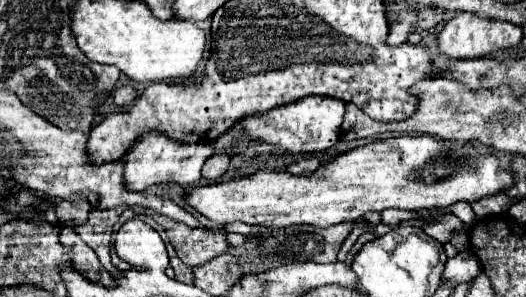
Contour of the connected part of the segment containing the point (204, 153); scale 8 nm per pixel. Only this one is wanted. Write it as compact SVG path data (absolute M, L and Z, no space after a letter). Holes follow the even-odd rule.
M152 130L140 136L132 144L128 152L128 166L124 168L124 180L128 182L128 188L136 192L142 192L148 186L160 184L160 182L174 182L180 186L190 186L190 184L196 184L202 176L208 180L214 180L214 178L220 178L228 170L230 156L226 152L220 152L214 156L212 154L214 154L214 148L210 144L182 144L182 142L168 138L162 132ZM200 170L202 170L202 176L200 176Z

